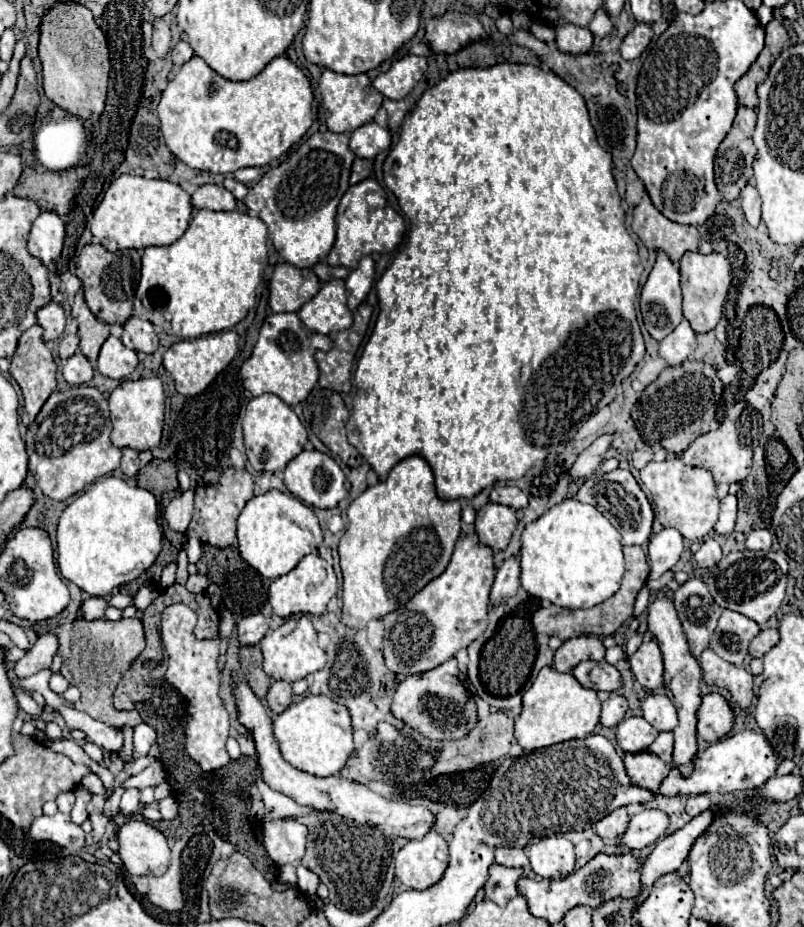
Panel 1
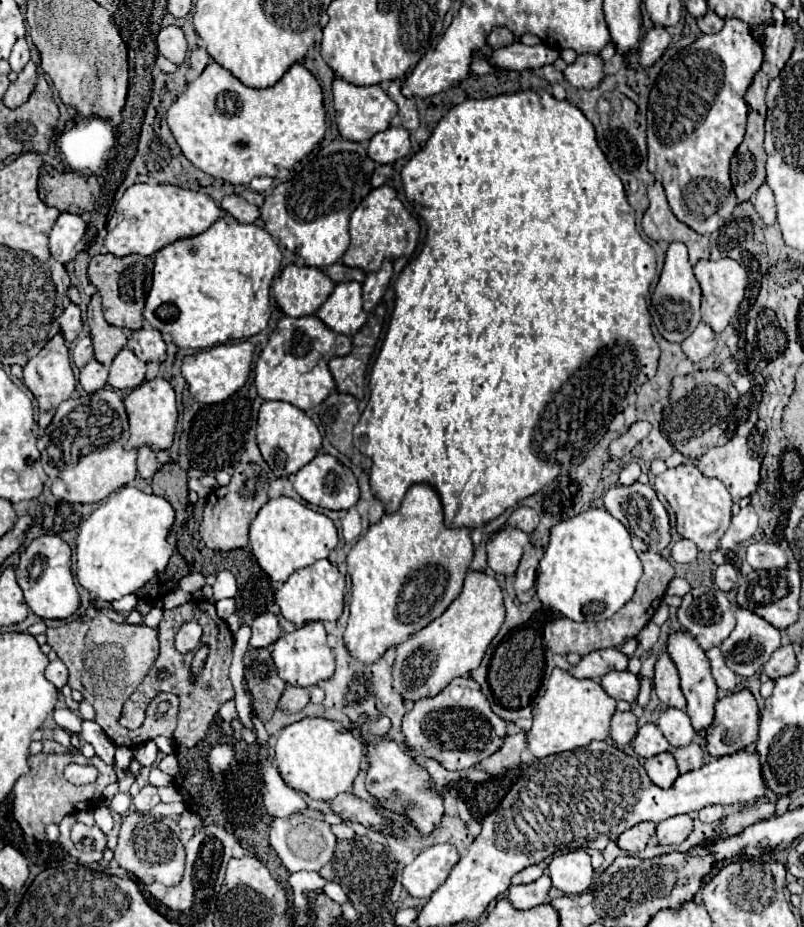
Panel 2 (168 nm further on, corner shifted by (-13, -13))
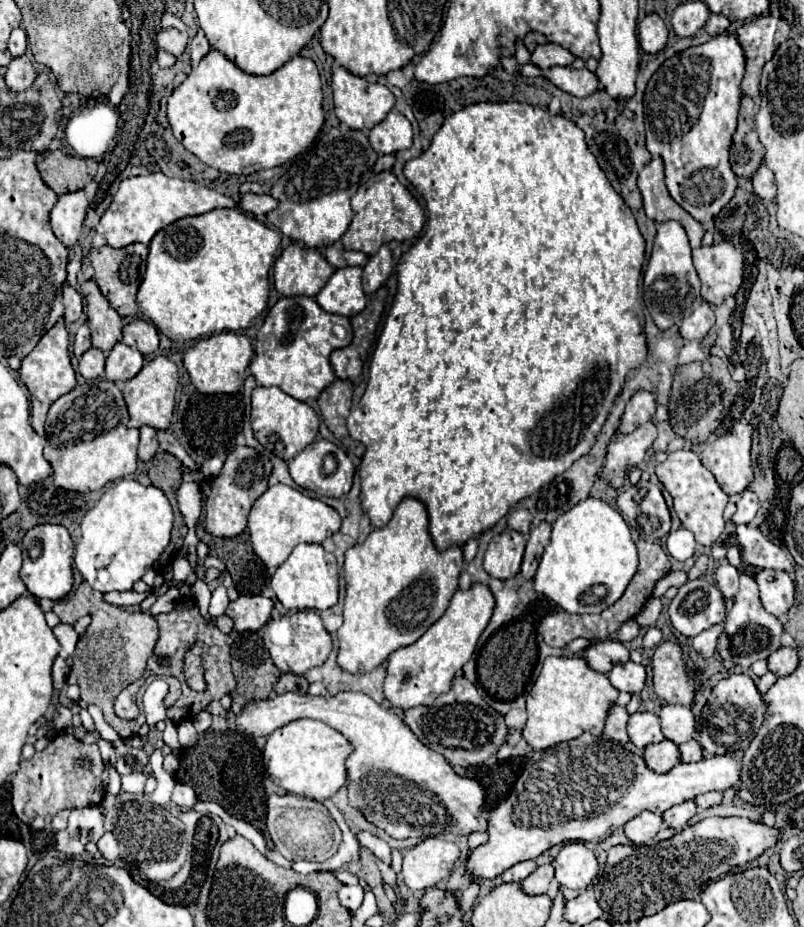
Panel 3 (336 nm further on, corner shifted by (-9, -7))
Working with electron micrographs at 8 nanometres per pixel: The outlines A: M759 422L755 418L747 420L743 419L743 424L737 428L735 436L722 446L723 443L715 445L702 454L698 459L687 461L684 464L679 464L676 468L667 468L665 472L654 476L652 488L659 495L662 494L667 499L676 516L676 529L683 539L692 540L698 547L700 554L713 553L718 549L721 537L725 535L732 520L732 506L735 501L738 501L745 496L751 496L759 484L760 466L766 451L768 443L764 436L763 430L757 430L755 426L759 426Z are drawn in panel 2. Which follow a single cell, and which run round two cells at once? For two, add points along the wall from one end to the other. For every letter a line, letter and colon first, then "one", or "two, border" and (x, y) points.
A: two, border (694, 461), (694, 464), (705, 475), (716, 477), (735, 500)

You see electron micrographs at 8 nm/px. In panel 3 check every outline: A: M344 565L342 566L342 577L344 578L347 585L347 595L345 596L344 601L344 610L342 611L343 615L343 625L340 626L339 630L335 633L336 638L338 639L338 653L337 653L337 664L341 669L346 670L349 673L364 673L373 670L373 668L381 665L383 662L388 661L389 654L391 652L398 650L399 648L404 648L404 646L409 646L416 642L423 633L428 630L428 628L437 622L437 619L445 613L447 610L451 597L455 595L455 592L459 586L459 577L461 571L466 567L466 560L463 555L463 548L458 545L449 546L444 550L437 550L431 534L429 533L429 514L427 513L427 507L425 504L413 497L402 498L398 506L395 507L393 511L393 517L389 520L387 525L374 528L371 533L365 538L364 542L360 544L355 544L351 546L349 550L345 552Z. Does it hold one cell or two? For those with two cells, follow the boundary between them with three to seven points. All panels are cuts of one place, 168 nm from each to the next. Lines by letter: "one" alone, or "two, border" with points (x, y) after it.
A: one

